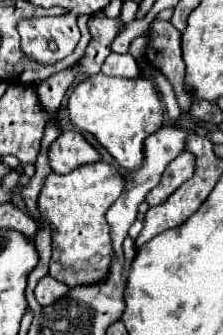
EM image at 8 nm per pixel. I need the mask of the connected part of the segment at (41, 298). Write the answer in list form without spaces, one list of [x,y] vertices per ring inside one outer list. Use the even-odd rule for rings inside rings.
[[[46,275],[38,281],[38,285],[34,289],[34,295],[36,295],[36,301],[40,305],[52,305],[52,301],[60,299],[66,291],[68,291],[68,285],[64,285],[62,281],[56,281],[54,277]]]

